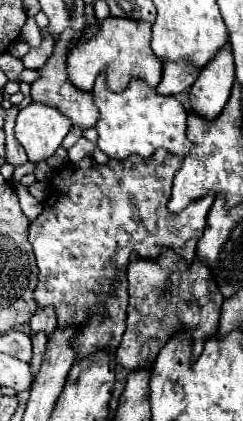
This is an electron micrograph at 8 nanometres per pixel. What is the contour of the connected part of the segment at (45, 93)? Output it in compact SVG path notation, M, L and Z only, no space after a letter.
M64 31L62 37L58 39L56 47L54 47L54 53L52 57L44 63L44 67L38 71L40 77L32 83L32 101L38 101L38 103L46 103L50 107L56 107L62 115L66 115L70 121L72 121L72 127L80 127L80 129L90 129L96 125L96 119L98 119L98 109L94 107L94 101L92 101L92 93L84 93L84 91L78 91L68 75L66 75L66 47L68 43L76 41L82 33L74 33L74 31Z

